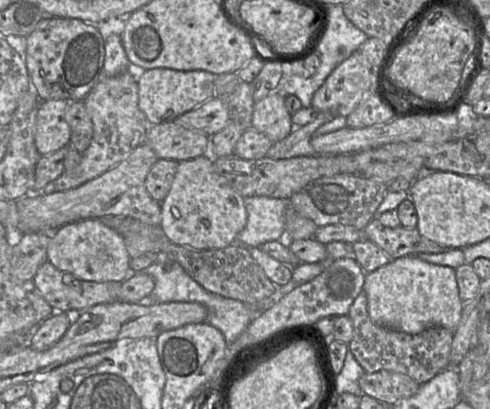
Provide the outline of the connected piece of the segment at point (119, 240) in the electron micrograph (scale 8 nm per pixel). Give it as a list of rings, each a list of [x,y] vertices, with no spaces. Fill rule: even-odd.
[[[83,219],[51,232],[47,261],[84,281],[123,282],[130,274],[130,256],[123,237],[101,219]]]

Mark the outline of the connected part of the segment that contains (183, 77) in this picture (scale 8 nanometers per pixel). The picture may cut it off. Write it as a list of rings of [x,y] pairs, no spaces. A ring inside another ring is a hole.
[[[133,67],[138,82],[138,105],[152,124],[172,121],[215,95],[215,77],[204,70],[178,71],[170,68]]]

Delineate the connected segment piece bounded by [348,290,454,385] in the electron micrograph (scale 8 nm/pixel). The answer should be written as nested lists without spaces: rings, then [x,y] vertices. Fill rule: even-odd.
[[[362,290],[350,306],[348,316],[353,322],[353,338],[349,350],[365,370],[374,373],[388,370],[408,375],[418,384],[424,384],[450,365],[450,352],[454,332],[445,327],[431,327],[419,334],[408,334],[379,326],[368,314],[367,295]]]

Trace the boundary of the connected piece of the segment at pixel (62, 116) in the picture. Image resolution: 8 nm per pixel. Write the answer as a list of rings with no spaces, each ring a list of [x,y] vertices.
[[[52,99],[40,102],[34,135],[35,145],[40,155],[48,155],[70,145],[71,129],[66,121],[66,109],[70,101],[74,100]]]

